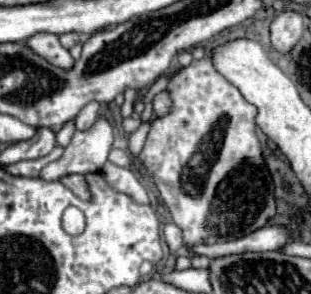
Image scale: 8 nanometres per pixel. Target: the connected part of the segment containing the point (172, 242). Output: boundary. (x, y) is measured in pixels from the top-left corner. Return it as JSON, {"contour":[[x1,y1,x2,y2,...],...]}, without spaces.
{"contour":[[167,223,163,227,163,235,165,235,165,241,169,245,169,249,175,253,179,247,183,247,183,233,181,229,175,225,175,223]]}

